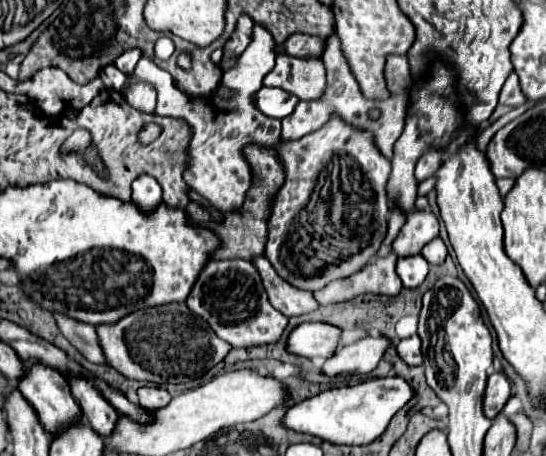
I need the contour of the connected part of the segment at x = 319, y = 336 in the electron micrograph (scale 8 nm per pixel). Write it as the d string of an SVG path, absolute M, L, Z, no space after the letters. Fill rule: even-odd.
M300 324L286 342L286 350L304 358L330 358L342 346L340 330L330 324Z

